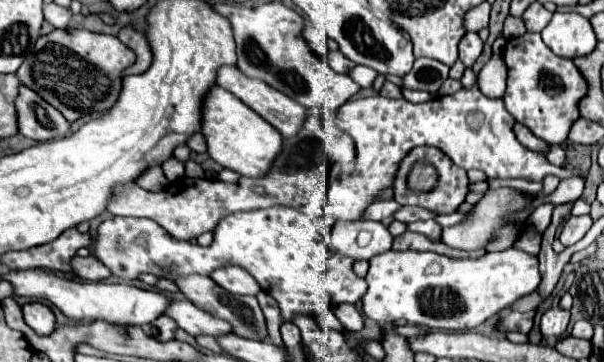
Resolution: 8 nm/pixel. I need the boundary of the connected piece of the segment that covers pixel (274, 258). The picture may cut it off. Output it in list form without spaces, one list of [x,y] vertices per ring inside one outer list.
[[[271,206],[253,212],[229,214],[213,230],[213,242],[203,248],[199,244],[175,240],[157,222],[149,218],[109,218],[99,224],[97,238],[93,240],[93,258],[111,270],[113,276],[135,280],[141,274],[167,276],[211,276],[223,266],[245,268],[261,286],[271,294],[281,308],[283,320],[293,314],[319,316],[327,308],[341,302],[355,304],[367,292],[367,282],[353,272],[353,260],[339,253],[331,253],[323,242],[317,224],[299,210],[289,206]]]

